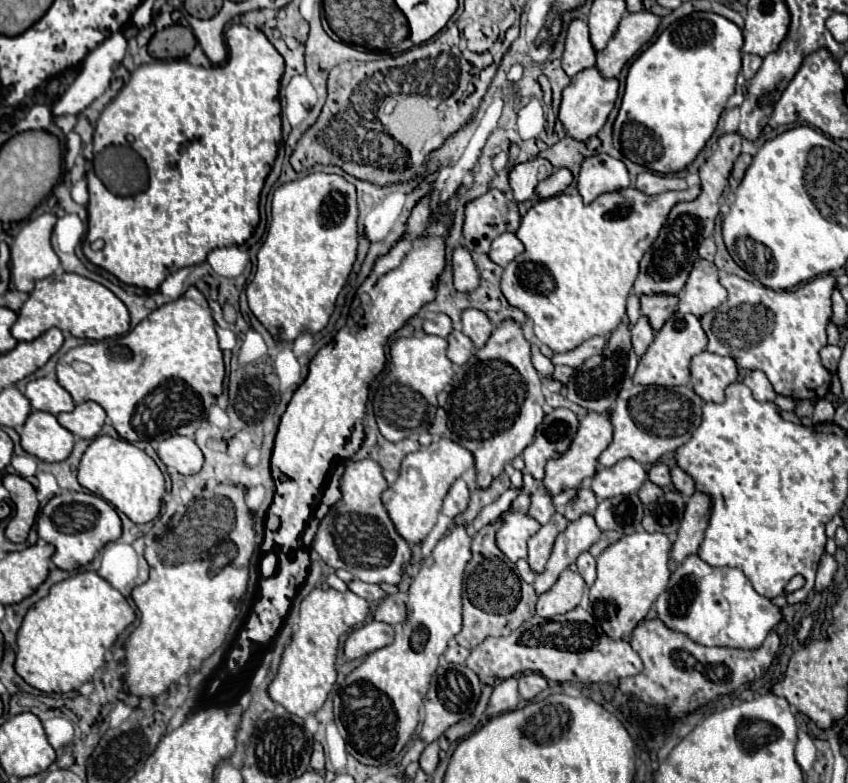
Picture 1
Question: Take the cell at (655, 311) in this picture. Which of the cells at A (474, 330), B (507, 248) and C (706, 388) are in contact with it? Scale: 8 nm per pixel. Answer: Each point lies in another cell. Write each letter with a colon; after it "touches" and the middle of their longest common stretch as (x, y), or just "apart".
A: apart
B: apart
C: apart

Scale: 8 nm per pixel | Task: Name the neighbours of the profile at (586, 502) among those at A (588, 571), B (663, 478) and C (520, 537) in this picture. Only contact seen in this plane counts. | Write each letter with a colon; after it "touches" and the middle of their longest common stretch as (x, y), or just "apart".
A: apart
B: apart
C: apart

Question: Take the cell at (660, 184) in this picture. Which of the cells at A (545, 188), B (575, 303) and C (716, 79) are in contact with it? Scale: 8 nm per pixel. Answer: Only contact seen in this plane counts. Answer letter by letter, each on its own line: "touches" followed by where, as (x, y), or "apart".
A: apart
B: touches (658, 193)
C: touches (661, 173)

